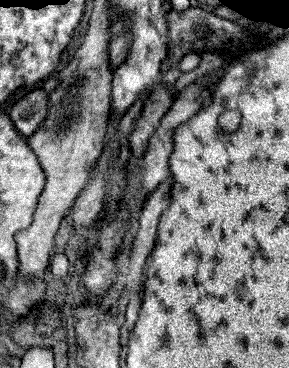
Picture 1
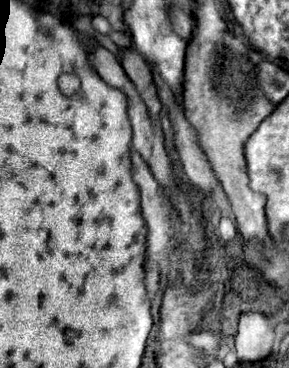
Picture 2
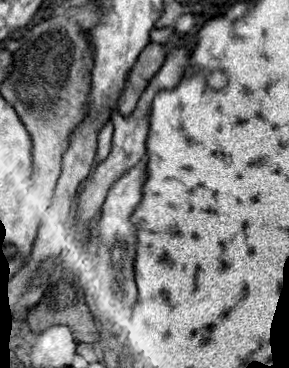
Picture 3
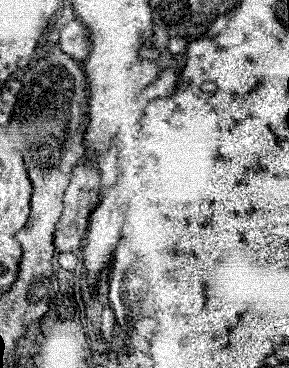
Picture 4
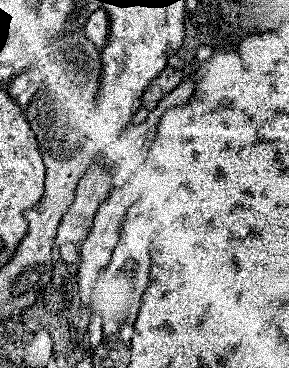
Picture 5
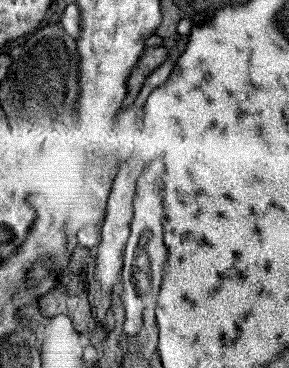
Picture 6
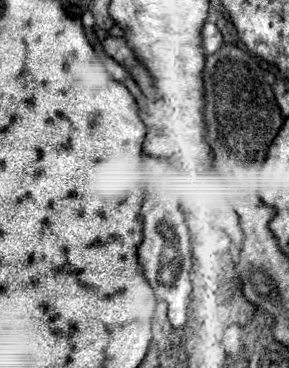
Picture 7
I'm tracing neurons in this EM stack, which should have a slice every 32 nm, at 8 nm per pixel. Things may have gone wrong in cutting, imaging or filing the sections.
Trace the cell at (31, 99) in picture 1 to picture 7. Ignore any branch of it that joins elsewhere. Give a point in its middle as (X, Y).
(288, 97)

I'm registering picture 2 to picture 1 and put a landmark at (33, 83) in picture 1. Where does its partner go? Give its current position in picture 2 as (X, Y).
(271, 55)

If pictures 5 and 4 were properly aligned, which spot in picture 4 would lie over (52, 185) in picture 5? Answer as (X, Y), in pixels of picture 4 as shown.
(36, 203)

